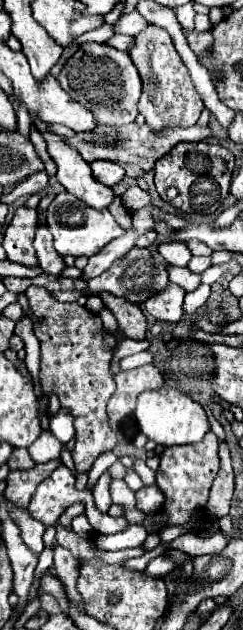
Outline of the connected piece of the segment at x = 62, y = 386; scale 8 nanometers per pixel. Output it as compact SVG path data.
M31 285L25 291L31 307L29 319L33 321L33 333L41 343L39 381L45 395L55 393L61 409L69 411L75 427L73 461L77 473L89 471L99 453L115 447L115 433L109 427L105 405L115 393L115 381L109 373L109 363L115 353L117 341L103 331L103 323L97 313L81 307L79 303L61 303L43 287Z

